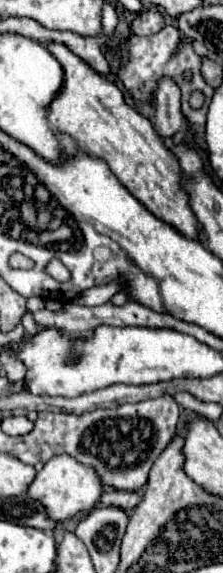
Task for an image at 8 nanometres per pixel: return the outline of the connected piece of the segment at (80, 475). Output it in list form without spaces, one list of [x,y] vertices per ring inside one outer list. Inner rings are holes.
[[[57,455],[43,465],[43,469],[37,473],[33,483],[29,485],[27,495],[33,497],[35,501],[41,501],[41,505],[49,513],[49,519],[65,521],[79,511],[91,509],[99,501],[101,489],[103,487],[101,487],[99,475],[91,467],[77,463],[71,455]]]

